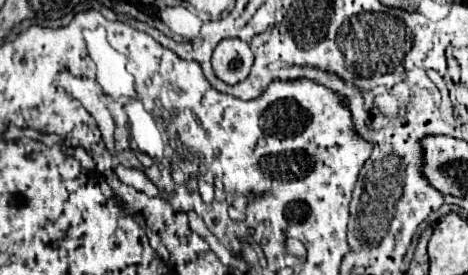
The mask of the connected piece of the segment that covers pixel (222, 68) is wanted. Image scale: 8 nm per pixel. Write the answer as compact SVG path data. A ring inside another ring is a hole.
M228 37L218 43L212 55L212 67L216 75L228 85L240 83L248 77L254 63L254 53L250 45L238 37Z

